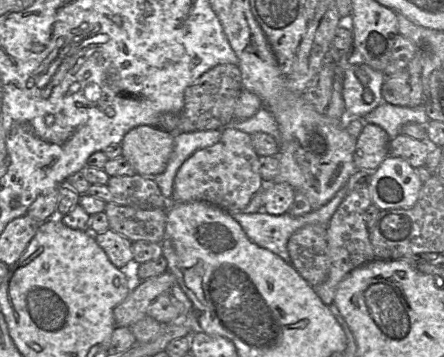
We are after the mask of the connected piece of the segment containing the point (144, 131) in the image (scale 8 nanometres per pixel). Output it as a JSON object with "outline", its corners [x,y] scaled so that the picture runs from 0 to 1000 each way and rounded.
{"outline":[[[309,353],[277,384],[273,398],[275,437],[293,454],[309,487],[347,496],[372,476],[392,417],[394,378],[351,353]]]}

